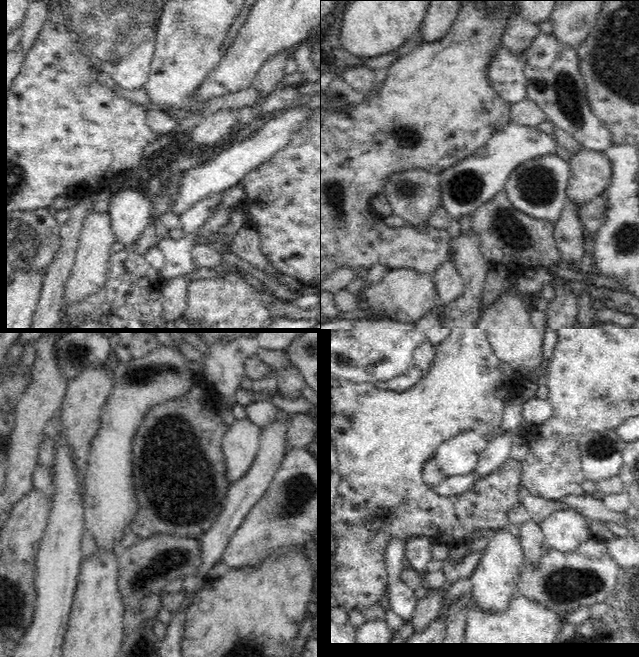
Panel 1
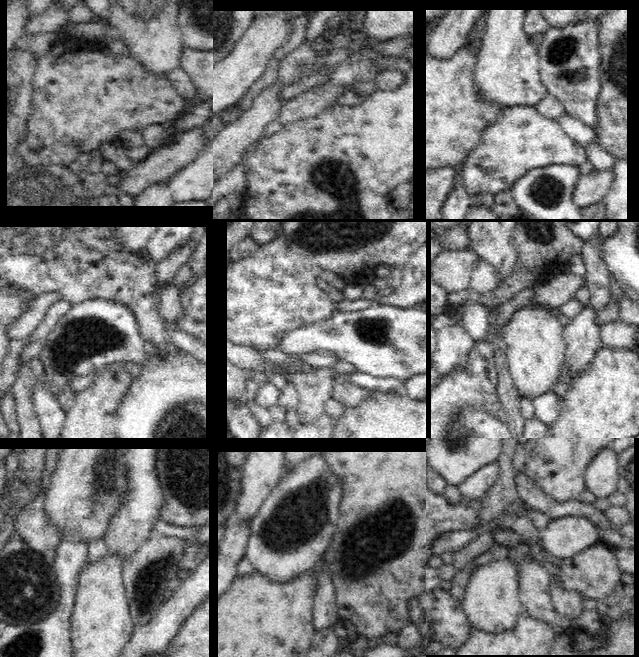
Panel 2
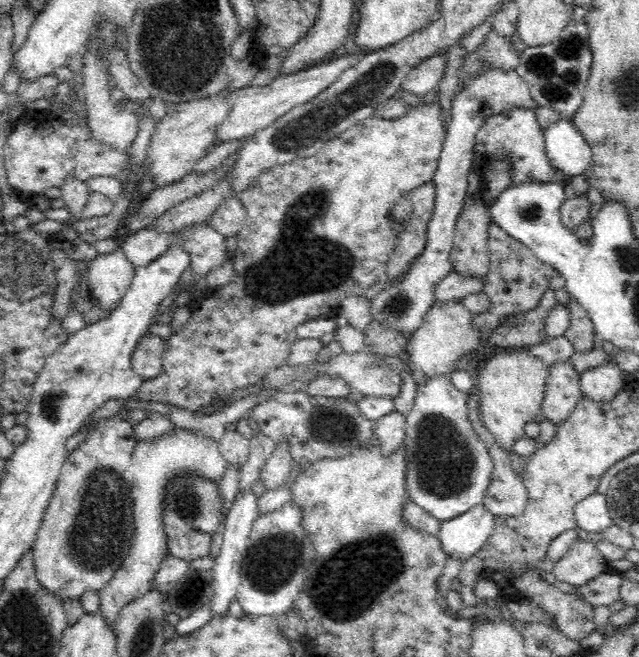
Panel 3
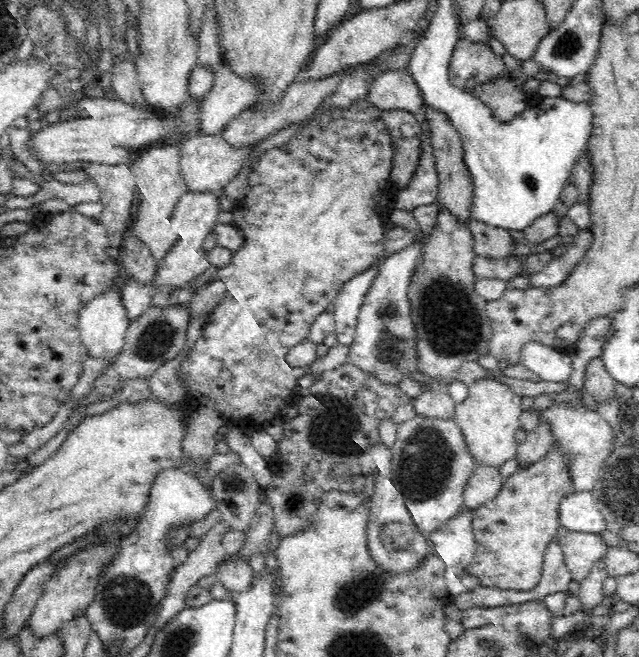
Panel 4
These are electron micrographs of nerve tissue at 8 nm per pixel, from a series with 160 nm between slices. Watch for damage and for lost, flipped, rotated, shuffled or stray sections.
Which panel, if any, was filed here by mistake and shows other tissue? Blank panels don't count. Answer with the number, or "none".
none

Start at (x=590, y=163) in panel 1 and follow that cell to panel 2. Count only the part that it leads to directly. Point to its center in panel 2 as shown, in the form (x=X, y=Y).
(x=592, y=189)

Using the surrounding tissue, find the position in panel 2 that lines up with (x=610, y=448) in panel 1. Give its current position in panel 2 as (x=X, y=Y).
(x=612, y=452)

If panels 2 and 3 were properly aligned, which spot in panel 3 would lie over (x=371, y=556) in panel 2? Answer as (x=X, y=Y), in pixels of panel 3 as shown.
(x=360, y=577)

